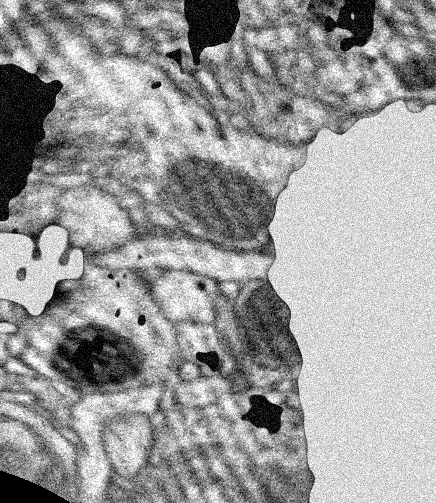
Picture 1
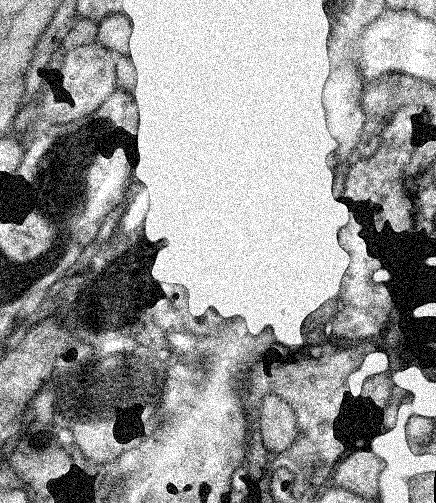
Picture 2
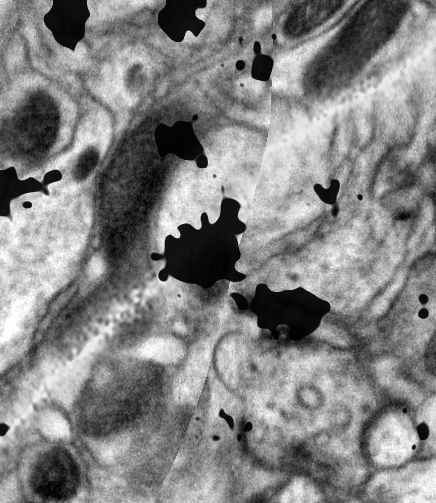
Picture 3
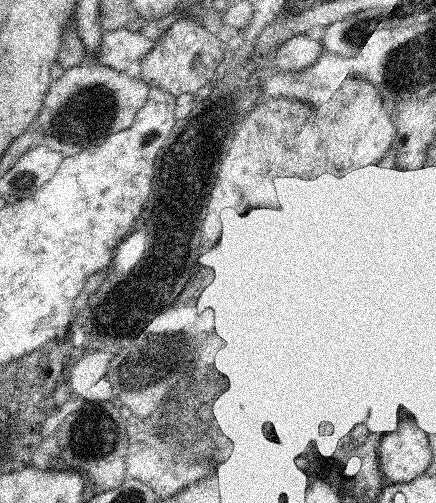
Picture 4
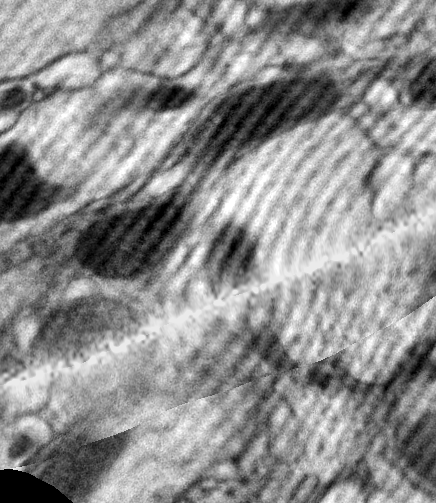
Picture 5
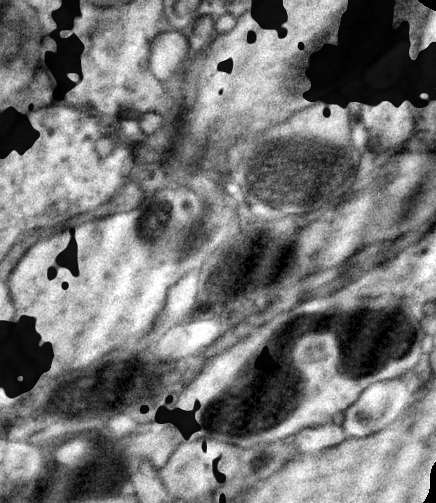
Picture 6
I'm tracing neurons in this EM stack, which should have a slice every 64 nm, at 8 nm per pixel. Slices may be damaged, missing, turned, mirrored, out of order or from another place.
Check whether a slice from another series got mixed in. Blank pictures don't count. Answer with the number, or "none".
1

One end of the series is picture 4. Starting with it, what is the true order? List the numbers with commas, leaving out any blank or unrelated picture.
4, 3, 5, 2, 6

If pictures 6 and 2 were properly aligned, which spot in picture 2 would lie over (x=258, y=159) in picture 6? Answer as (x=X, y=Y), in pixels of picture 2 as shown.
(x=151, y=388)

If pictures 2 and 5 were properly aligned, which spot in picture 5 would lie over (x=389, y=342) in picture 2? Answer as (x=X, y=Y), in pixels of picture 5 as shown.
(x=386, y=395)

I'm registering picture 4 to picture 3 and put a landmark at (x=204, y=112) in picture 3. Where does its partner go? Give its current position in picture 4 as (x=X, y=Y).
(x=253, y=90)

